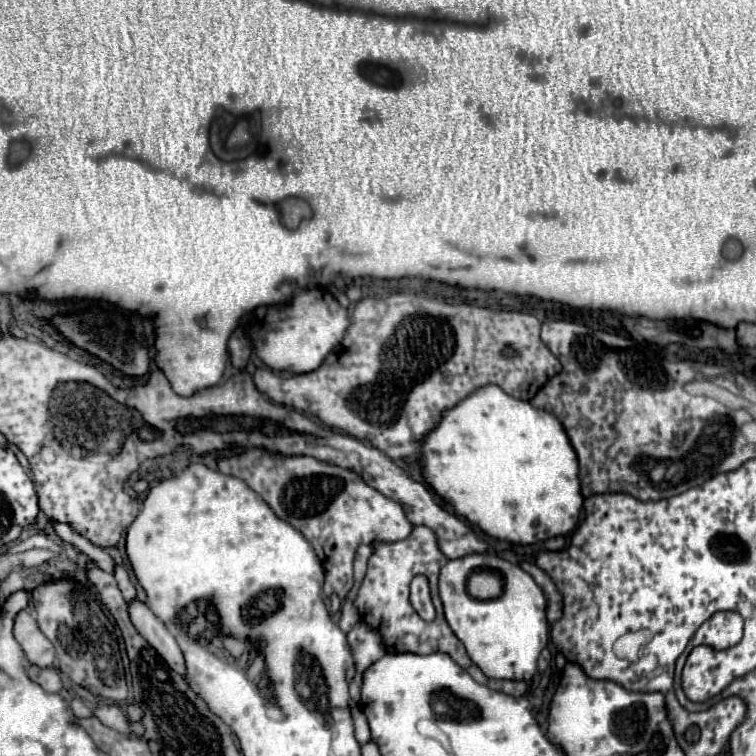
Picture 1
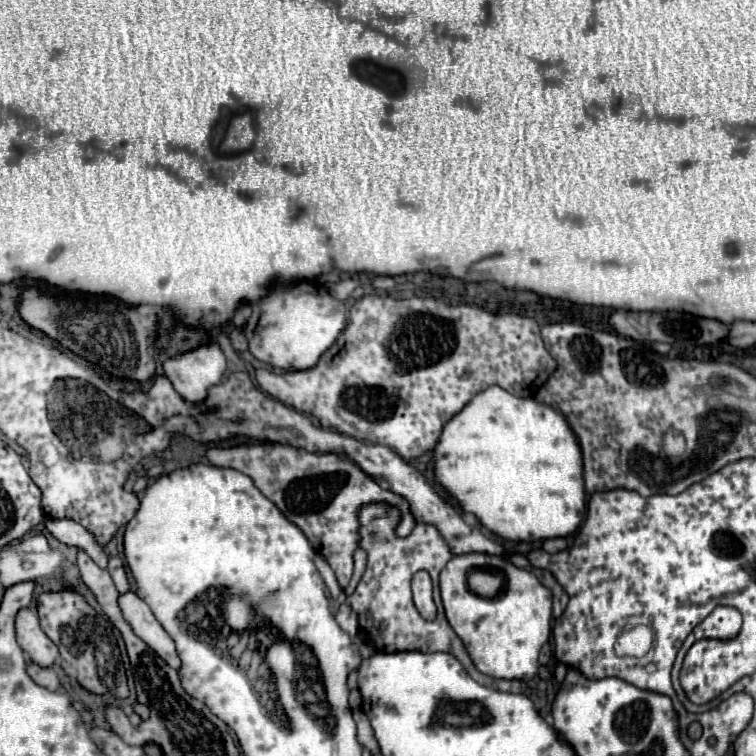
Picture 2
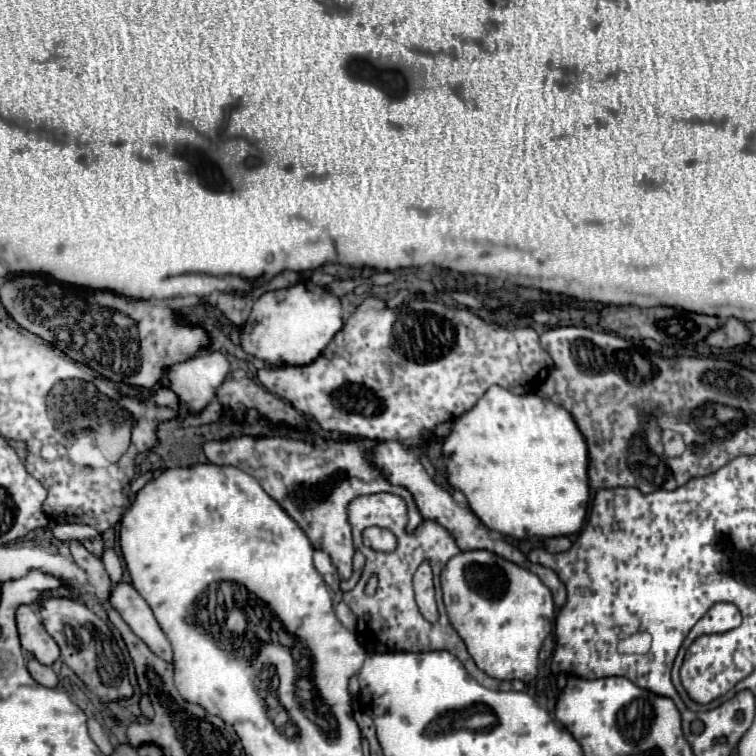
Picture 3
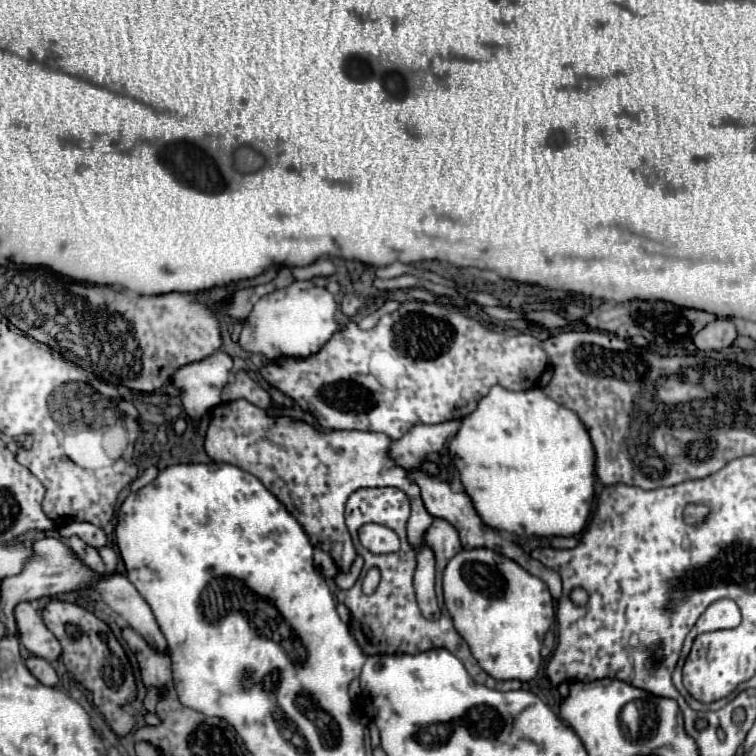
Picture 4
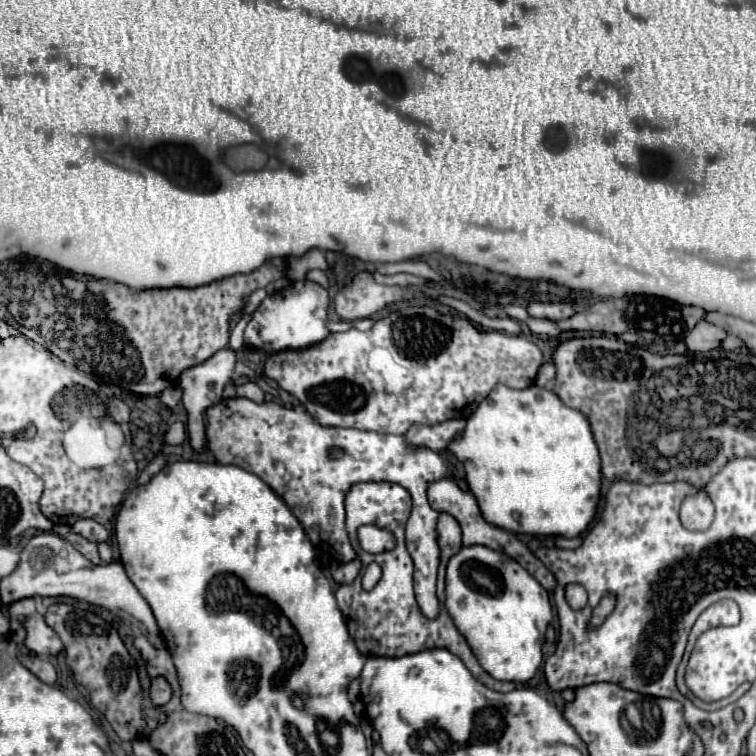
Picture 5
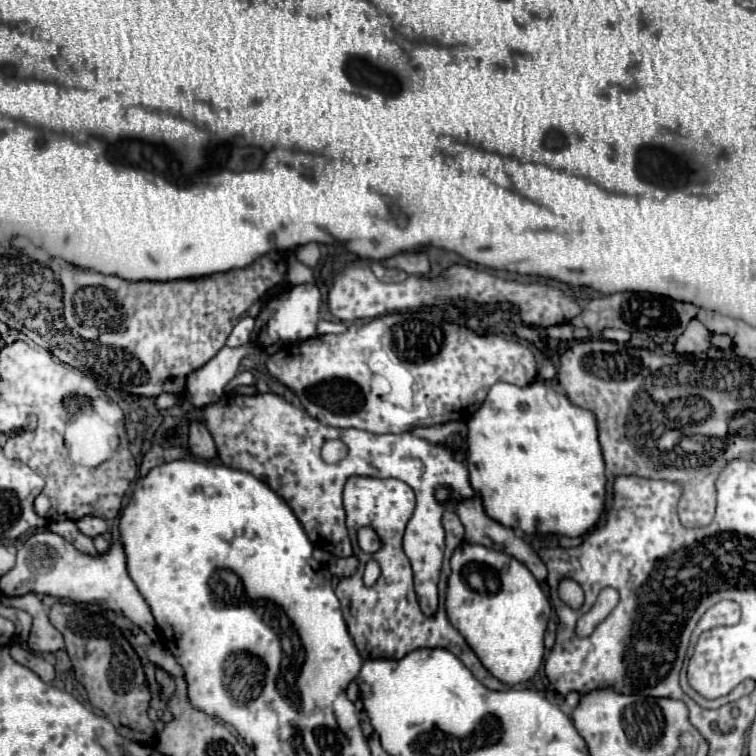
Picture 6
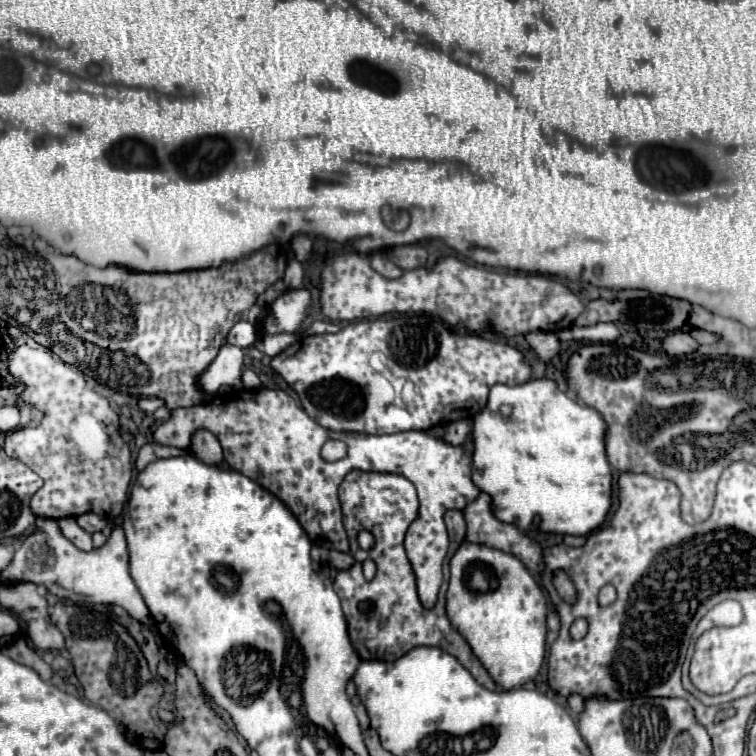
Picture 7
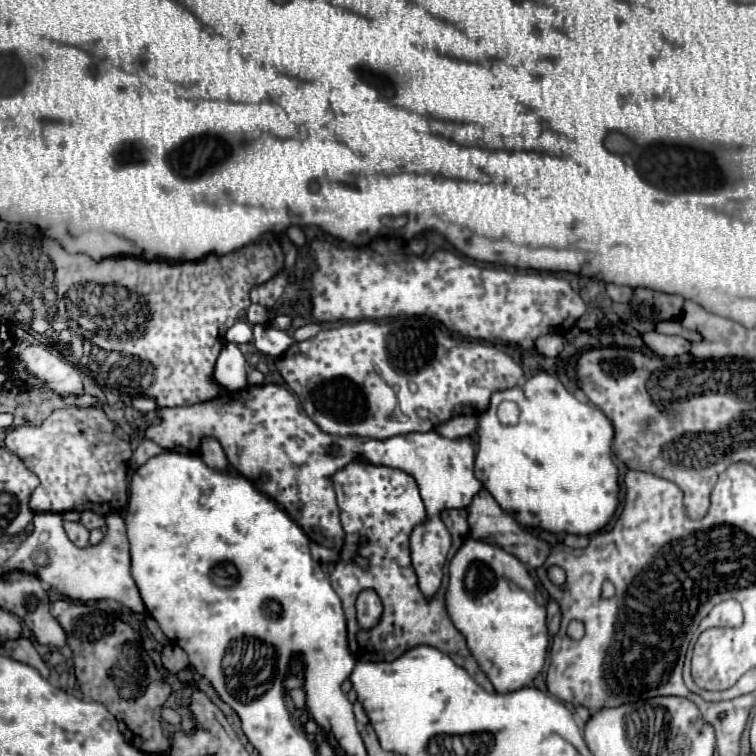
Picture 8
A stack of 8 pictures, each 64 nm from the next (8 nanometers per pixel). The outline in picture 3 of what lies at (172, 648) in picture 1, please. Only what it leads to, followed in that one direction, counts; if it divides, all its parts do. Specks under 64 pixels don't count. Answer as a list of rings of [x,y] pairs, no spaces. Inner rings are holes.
[[[128,582],[114,584],[110,592],[110,604],[122,616],[122,620],[132,628],[132,632],[138,638],[142,638],[152,652],[156,652],[156,656],[164,658],[166,662],[172,662],[172,648],[168,638],[158,626],[150,606],[136,592],[132,584]]]

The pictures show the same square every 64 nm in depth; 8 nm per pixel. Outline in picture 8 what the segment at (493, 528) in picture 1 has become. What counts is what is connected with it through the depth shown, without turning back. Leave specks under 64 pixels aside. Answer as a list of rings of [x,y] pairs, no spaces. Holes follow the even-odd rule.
[[[538,372],[522,386],[514,386],[502,392],[494,392],[490,408],[478,418],[478,452],[476,452],[476,478],[488,488],[494,500],[506,512],[514,514],[520,524],[528,528],[542,528],[548,532],[568,534],[594,534],[602,530],[618,508],[618,466],[612,454],[612,422],[594,404],[578,402],[562,382],[548,374]],[[502,400],[512,400],[520,408],[518,426],[504,426],[496,416],[496,408]]]

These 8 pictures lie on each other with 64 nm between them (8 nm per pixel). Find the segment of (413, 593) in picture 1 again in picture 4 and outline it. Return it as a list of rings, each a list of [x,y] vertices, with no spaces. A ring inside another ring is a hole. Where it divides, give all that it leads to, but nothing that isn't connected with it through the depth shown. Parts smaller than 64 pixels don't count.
[[[248,400],[222,402],[212,408],[210,426],[206,432],[204,448],[214,462],[234,464],[254,474],[300,522],[310,542],[328,552],[336,566],[348,572],[352,558],[352,538],[344,524],[344,504],[358,488],[368,486],[396,486],[404,490],[412,504],[408,520],[408,542],[416,550],[417,566],[413,585],[420,612],[424,618],[438,620],[440,608],[434,594],[436,560],[424,536],[434,520],[424,508],[420,488],[408,478],[408,470],[390,458],[392,438],[380,432],[360,430],[330,430],[322,432],[304,420],[290,416],[270,416],[266,410],[250,404]]]

